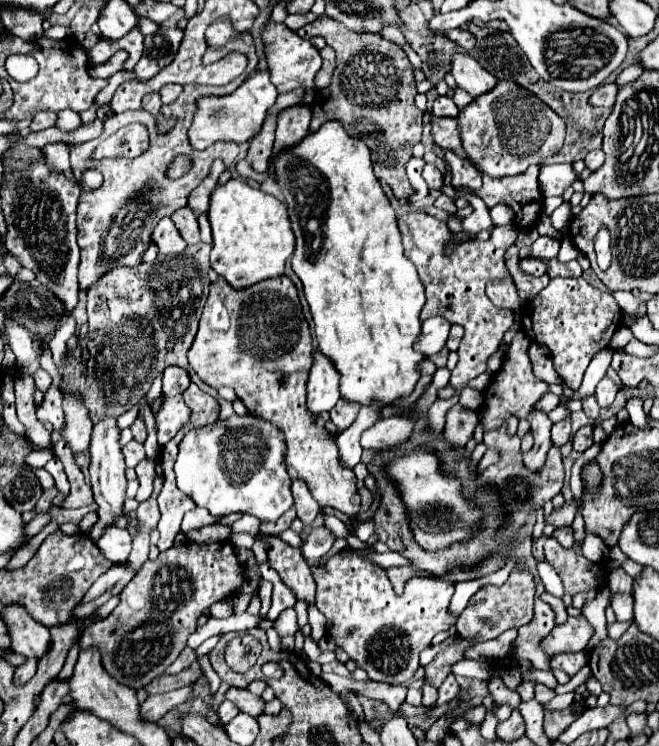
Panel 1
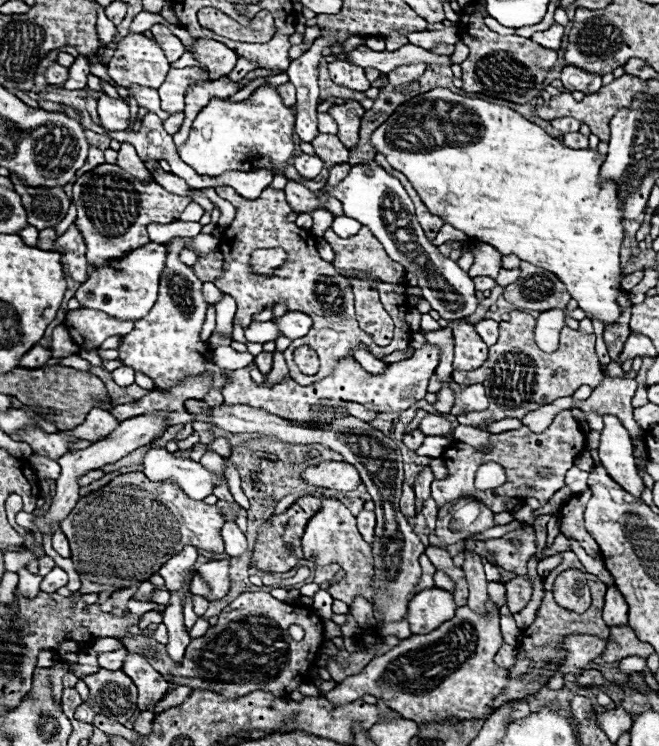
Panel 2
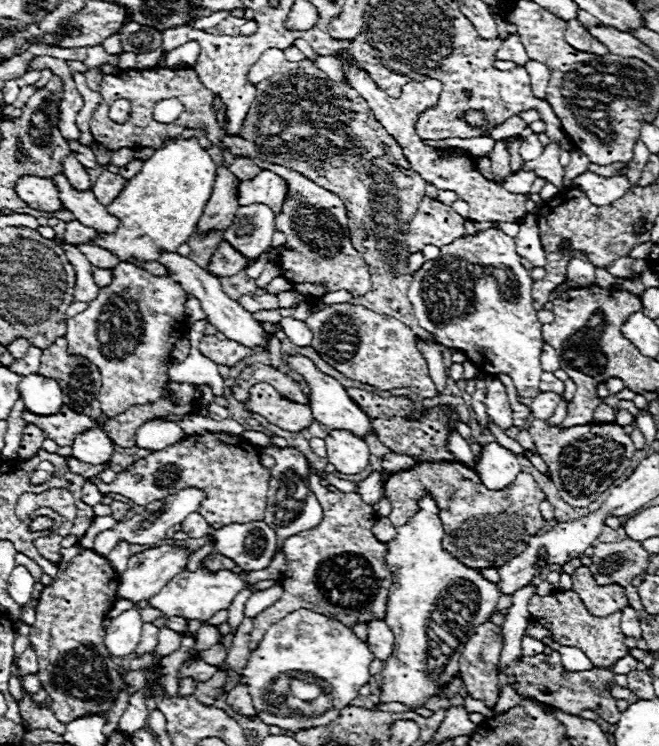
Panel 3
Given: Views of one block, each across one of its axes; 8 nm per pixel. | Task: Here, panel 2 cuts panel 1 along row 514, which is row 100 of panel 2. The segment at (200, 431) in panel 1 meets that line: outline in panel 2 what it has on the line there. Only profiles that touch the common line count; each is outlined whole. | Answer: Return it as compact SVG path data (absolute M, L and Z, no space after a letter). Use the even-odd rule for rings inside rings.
M258 88L250 102L212 100L192 124L188 140L176 148L178 156L198 174L220 176L230 170L254 172L260 168L282 170L294 156L294 114L282 104L276 88Z

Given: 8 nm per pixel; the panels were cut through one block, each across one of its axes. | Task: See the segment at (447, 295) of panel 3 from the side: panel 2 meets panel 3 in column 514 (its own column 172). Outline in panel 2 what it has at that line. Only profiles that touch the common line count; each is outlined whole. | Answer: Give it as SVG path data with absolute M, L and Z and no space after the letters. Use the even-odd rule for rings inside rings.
M176 238L168 248L166 268L160 276L160 290L154 308L134 324L134 330L122 338L118 360L132 368L140 370L154 380L156 388L172 388L188 376L210 374L212 384L210 392L204 394L204 402L214 408L222 406L222 380L226 380L226 370L214 364L212 350L206 342L200 340L200 330L206 318L206 302L202 298L202 282L196 278L190 266L184 266L178 260L180 250L184 250L184 238Z

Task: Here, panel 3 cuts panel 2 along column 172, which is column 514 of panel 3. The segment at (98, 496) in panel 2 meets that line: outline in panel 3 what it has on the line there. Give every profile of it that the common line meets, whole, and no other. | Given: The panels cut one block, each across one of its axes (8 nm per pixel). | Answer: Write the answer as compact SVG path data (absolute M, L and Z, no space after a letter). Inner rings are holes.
M420 462L410 470L390 474L386 480L386 496L392 512L390 520L398 528L406 524L418 510L418 500L430 492L438 506L438 516L444 522L442 548L468 568L498 568L512 556L524 550L524 544L542 528L540 502L546 498L542 488L526 472L504 490L488 490L480 476L458 462ZM468 556L468 558L466 558ZM474 556L474 558L470 558ZM482 556L482 558L480 558Z

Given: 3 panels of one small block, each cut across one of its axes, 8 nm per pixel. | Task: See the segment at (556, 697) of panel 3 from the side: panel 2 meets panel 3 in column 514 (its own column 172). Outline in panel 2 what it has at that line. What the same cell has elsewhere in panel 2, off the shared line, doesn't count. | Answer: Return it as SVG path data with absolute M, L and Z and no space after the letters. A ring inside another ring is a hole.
M244 592L220 612L216 626L210 626L202 638L190 640L182 664L174 664L168 670L170 684L172 688L190 686L196 690L210 690L226 698L240 698L254 690L286 698L306 682L322 638L322 618L296 618L296 606L272 598L268 592ZM292 624L304 626L306 636L302 642L290 638L288 628Z

